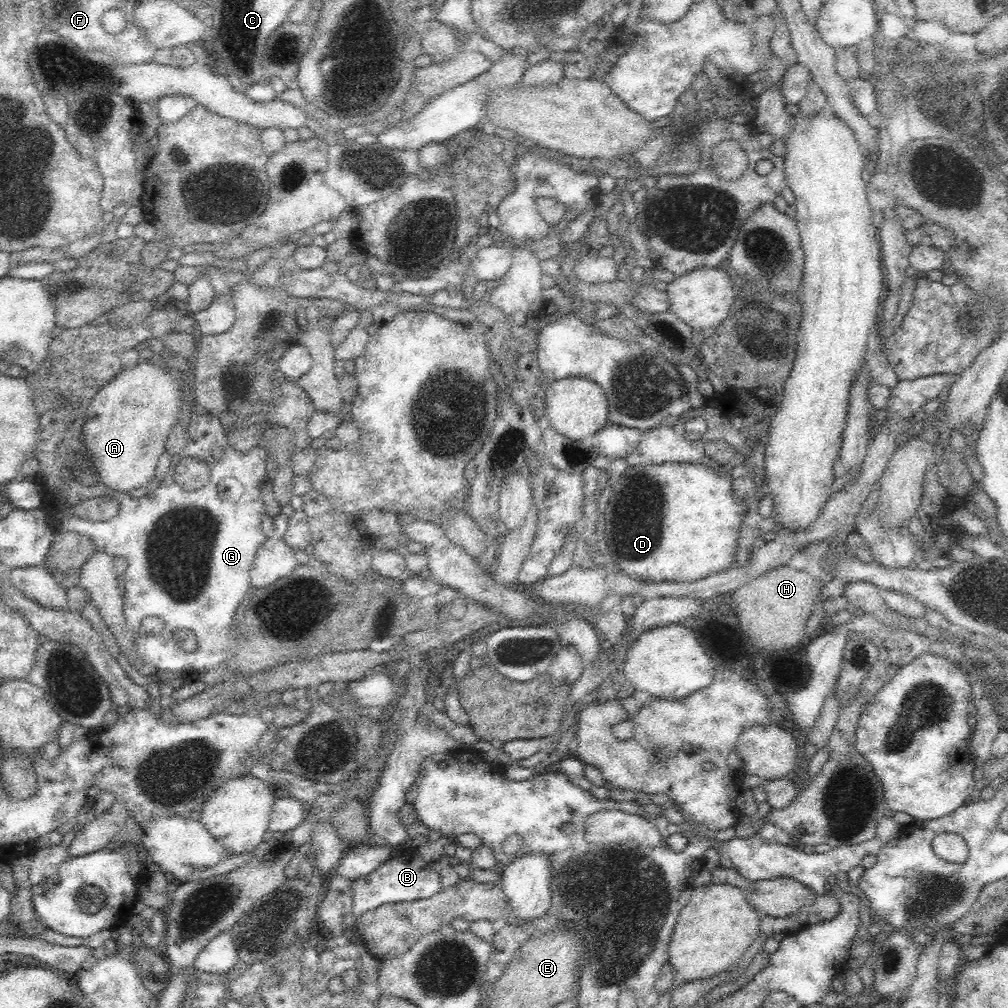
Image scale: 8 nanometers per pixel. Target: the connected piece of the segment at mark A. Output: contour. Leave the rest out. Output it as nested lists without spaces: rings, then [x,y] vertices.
[[[138,363],[120,370],[106,386],[92,397],[88,418],[84,422],[84,444],[95,466],[99,482],[112,490],[129,493],[135,488],[146,487],[154,480],[154,471],[160,456],[165,452],[170,430],[178,424],[181,414],[182,382],[178,376],[184,372],[173,363]]]

